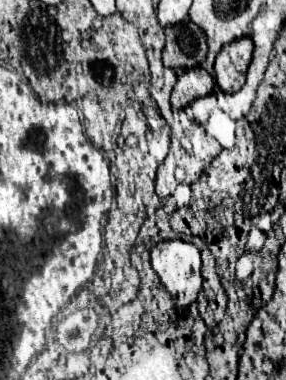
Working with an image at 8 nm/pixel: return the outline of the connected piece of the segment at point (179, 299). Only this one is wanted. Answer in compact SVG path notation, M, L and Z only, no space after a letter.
M183 240L159 242L151 250L151 266L179 310L197 300L201 290L201 256L195 244Z

